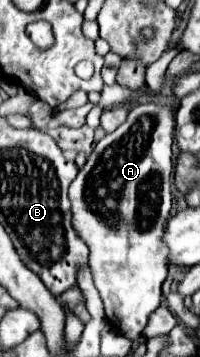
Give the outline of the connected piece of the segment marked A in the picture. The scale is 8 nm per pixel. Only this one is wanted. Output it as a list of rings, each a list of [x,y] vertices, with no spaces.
[[[145,103],[145,105],[137,105],[129,111],[127,121],[123,125],[119,125],[113,133],[107,133],[91,151],[87,163],[83,165],[83,169],[79,171],[79,175],[75,177],[75,181],[69,187],[69,199],[71,199],[71,211],[73,211],[73,227],[75,231],[81,235],[81,239],[85,239],[85,243],[89,245],[89,265],[93,269],[93,279],[95,279],[95,287],[101,293],[103,305],[105,305],[105,315],[109,319],[109,323],[127,339],[135,341],[141,331],[147,325],[149,315],[161,305],[161,285],[169,273],[169,249],[165,247],[163,241],[163,233],[165,233],[165,223],[169,219],[169,211],[171,211],[171,143],[173,143],[173,125],[171,125],[171,107],[169,105],[155,105],[155,103]]]

